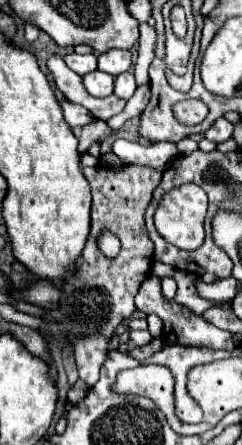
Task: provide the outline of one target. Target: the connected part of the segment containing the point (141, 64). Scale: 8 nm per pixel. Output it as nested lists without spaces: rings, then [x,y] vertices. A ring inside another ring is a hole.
[[[142,23],[139,25],[139,50],[133,73],[138,86],[149,81],[148,70],[155,57],[154,47],[156,38],[156,31],[153,27],[147,23]]]

